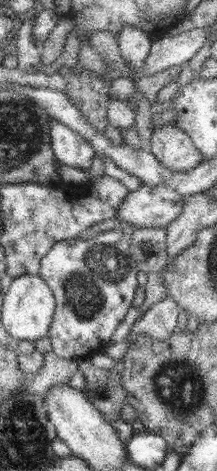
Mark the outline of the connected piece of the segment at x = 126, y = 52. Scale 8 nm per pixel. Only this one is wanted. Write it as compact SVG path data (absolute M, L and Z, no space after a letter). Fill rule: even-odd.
M129 26L119 34L119 46L122 59L128 65L144 68L151 53L152 39L146 31Z

